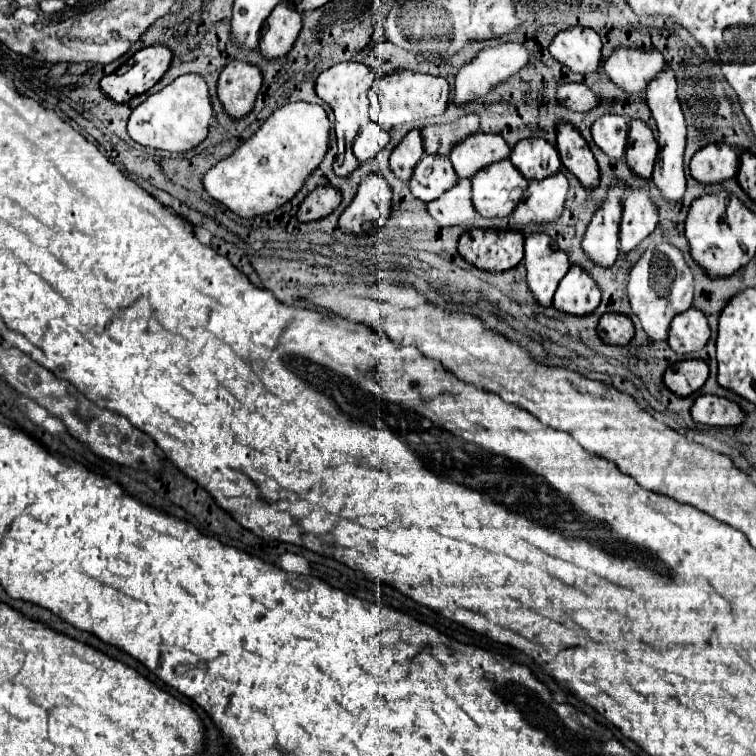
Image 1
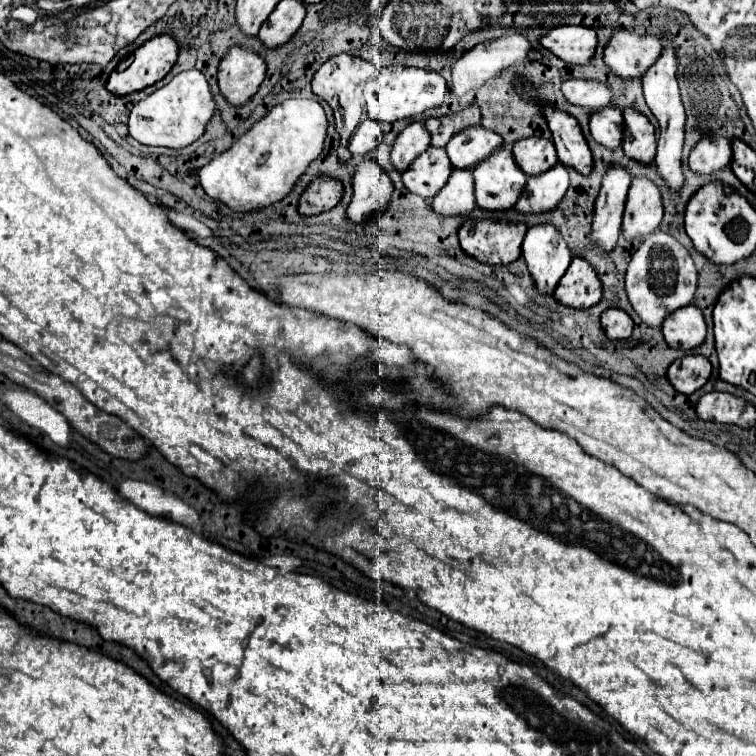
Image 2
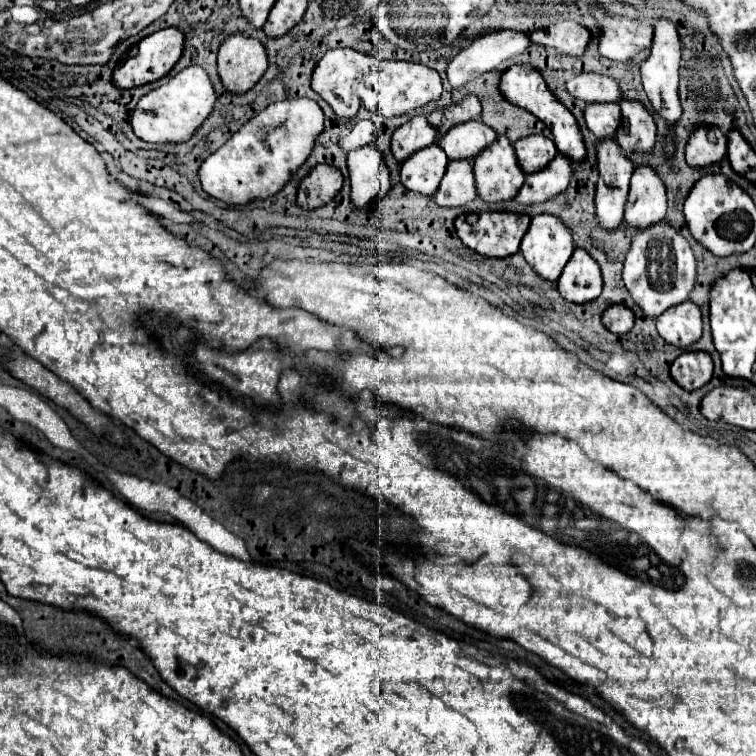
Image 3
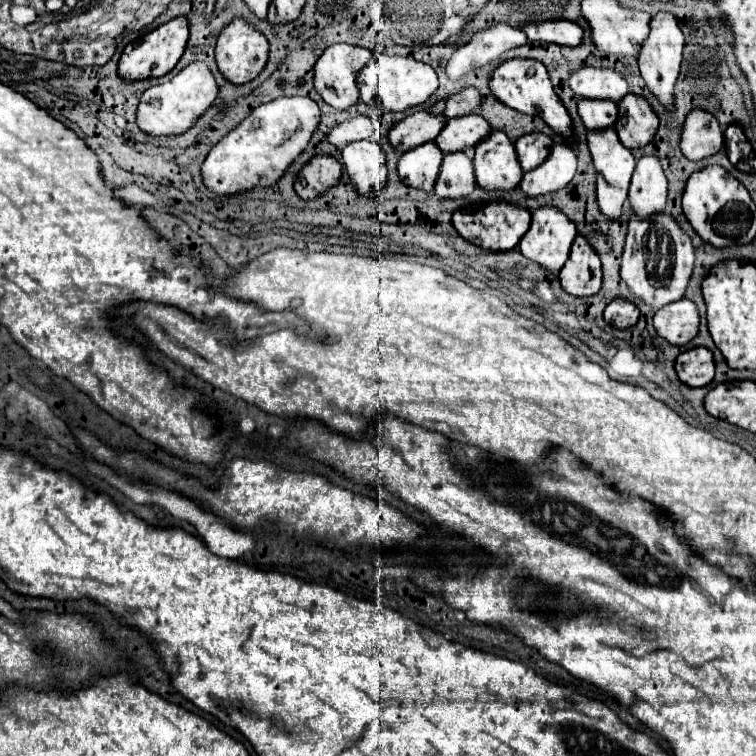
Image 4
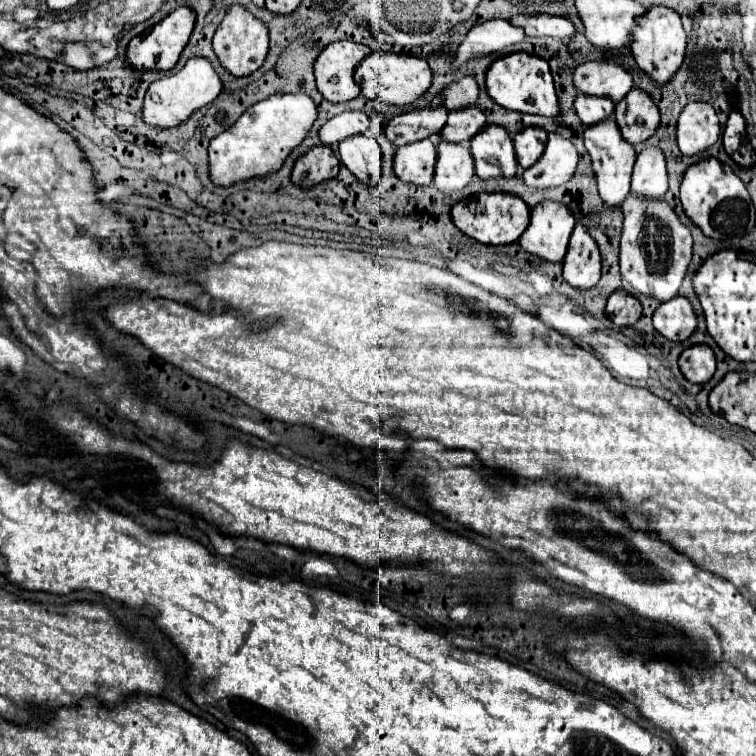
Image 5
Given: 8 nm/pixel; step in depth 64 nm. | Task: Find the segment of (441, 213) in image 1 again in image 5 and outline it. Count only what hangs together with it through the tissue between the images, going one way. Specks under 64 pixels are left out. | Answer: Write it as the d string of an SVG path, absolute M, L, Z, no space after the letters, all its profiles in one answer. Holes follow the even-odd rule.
M442 134L436 136L436 172L434 186L442 192L460 190L470 184L474 174L474 160L464 144L446 142Z

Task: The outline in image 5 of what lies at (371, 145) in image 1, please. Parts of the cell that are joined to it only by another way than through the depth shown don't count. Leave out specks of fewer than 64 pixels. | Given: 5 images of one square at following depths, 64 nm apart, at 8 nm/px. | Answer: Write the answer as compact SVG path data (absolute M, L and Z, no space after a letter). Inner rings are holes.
M346 110L334 118L330 118L320 130L318 138L322 144L338 144L340 140L354 136L354 134L364 134L370 126L370 120L364 112L358 110Z

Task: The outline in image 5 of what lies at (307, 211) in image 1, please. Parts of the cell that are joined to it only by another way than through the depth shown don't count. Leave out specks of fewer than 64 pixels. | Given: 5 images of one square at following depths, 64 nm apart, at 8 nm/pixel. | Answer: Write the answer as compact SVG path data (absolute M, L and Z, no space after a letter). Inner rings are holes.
M314 146L306 154L302 154L292 170L292 182L308 188L322 180L334 178L338 174L340 160L332 154L330 146Z

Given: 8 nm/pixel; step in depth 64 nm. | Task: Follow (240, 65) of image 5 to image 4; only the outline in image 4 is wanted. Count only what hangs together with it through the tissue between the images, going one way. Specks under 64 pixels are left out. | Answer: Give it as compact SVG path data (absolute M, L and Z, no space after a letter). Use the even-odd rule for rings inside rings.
M234 18L216 40L220 72L234 84L256 78L268 60L268 40L248 20Z

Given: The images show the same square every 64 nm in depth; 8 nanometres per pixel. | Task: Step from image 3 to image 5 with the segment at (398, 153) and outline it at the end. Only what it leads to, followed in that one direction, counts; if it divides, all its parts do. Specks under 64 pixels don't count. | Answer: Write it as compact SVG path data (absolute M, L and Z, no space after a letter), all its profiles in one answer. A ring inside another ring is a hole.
M444 106L436 108L416 108L394 116L386 126L386 136L394 146L404 146L408 142L424 140L438 134L444 128L448 110Z

